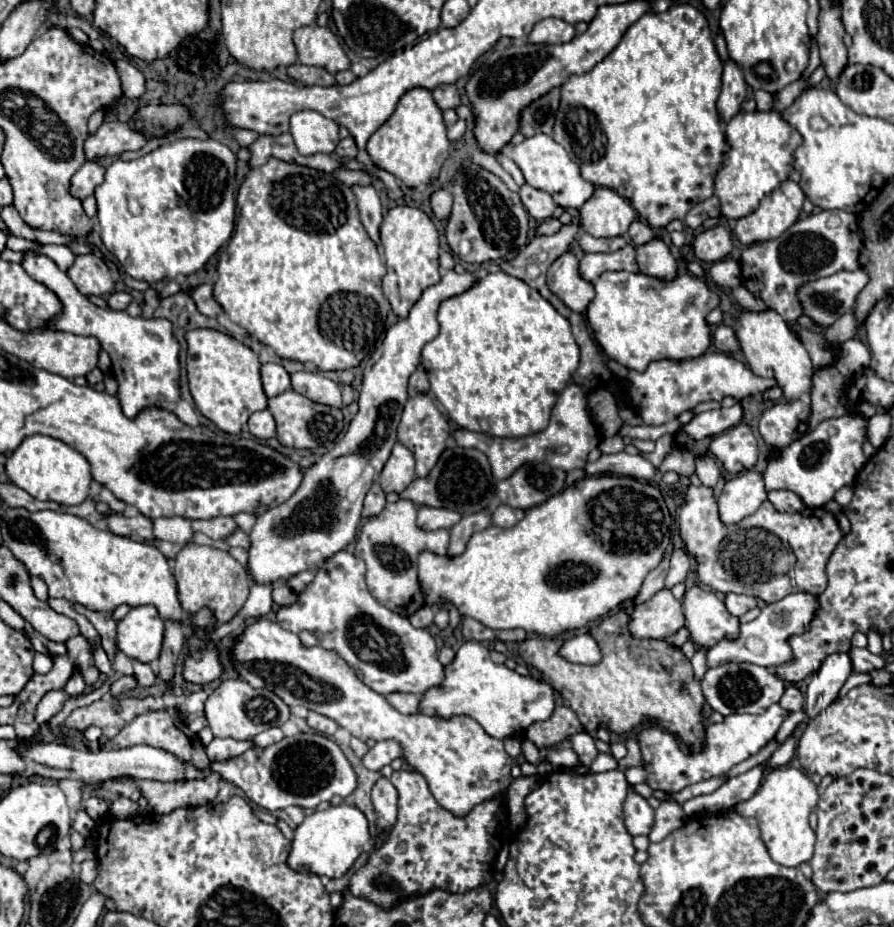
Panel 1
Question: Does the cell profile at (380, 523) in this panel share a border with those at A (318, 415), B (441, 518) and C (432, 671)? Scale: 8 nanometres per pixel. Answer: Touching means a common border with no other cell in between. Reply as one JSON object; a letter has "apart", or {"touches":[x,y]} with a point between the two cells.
{"A":"apart","B":{"touches":[425,529]},"C":{"touches":[370,592]}}

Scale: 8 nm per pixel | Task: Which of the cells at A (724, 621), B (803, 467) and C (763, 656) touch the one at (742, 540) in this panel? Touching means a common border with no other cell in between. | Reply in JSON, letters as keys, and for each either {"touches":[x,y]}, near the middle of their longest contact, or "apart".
{"A":{"touches":[710,589]},"B":{"touches":[814,507]},"C":{"touches":[792,592]}}

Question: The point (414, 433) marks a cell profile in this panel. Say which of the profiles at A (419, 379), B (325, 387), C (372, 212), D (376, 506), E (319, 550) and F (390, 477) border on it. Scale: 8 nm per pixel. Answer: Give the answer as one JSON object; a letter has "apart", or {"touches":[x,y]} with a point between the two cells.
{"A":{"touches":[418,393]},"B":"apart","C":"apart","D":"apart","E":{"touches":[400,418]},"F":{"touches":[412,455]}}

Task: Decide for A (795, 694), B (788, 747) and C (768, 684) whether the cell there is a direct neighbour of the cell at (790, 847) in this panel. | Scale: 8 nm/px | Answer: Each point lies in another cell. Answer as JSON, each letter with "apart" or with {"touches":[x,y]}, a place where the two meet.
{"A":"apart","B":{"touches":[778,766]},"C":"apart"}

